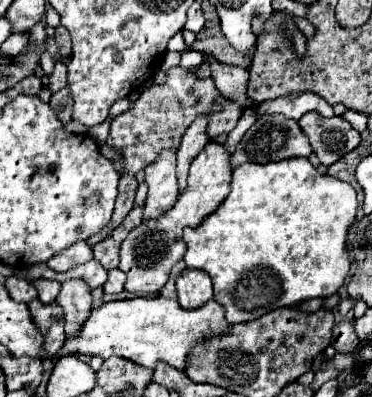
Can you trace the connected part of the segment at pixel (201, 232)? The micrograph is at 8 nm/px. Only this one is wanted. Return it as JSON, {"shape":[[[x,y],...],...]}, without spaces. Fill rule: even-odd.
{"shape":[[[308,158],[279,162],[246,162],[232,175],[232,191],[226,201],[196,229],[184,229],[188,251],[184,261],[190,269],[202,269],[212,277],[214,299],[226,307],[230,323],[248,323],[274,309],[292,307],[312,297],[330,297],[350,271],[346,249],[348,229],[356,217],[356,189],[340,179],[322,175]]]}

